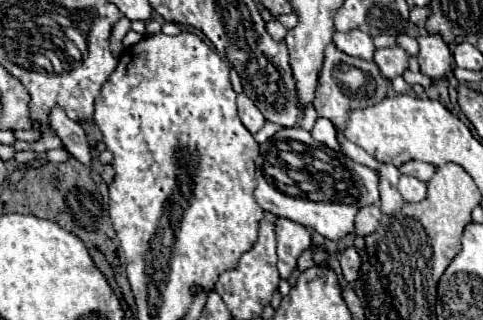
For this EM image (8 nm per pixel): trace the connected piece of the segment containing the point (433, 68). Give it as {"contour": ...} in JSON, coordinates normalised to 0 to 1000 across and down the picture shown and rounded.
{"contour":[[[872,109],[863,116],[863,128],[867,128],[863,184],[872,203],[872,228],[896,247],[921,241],[921,228],[930,222],[934,166],[917,116],[913,109]]]}

